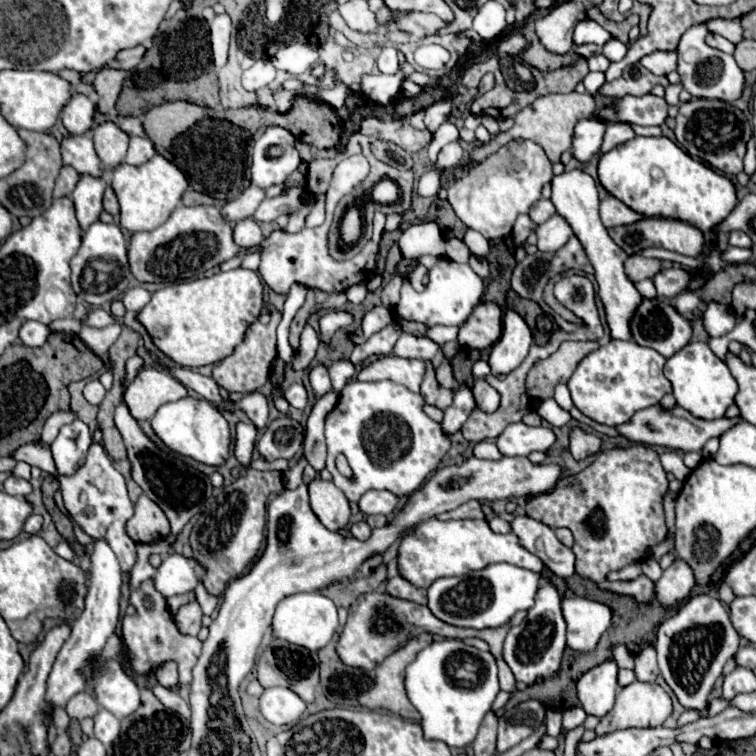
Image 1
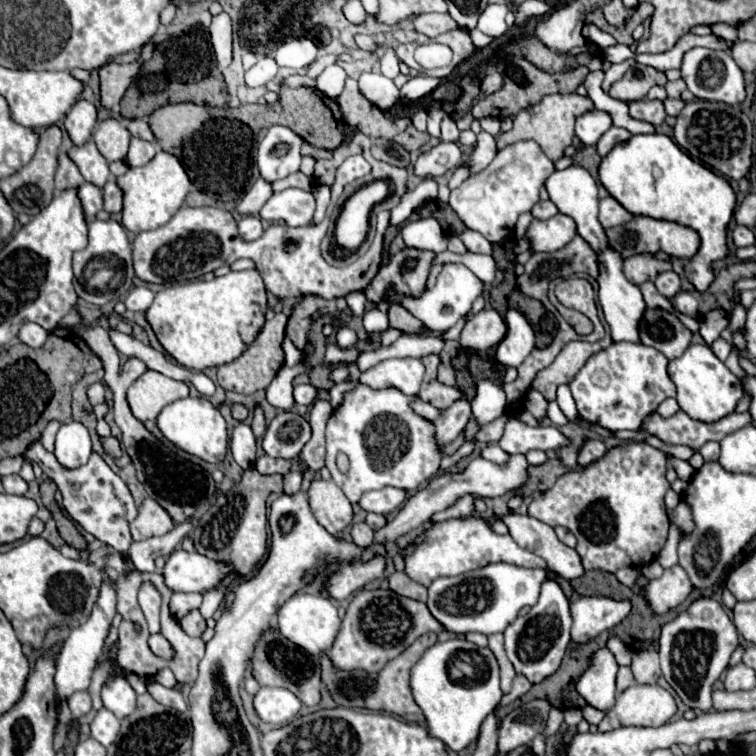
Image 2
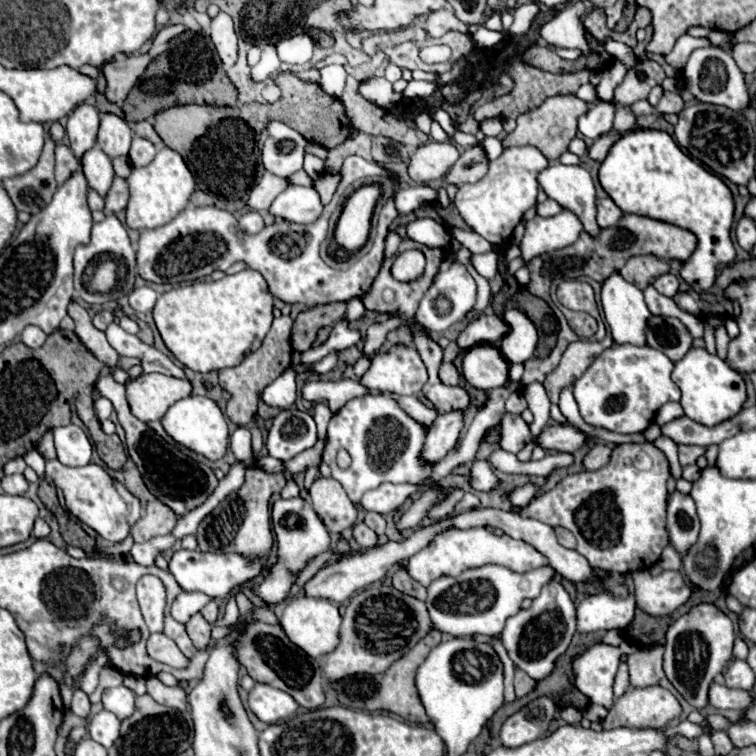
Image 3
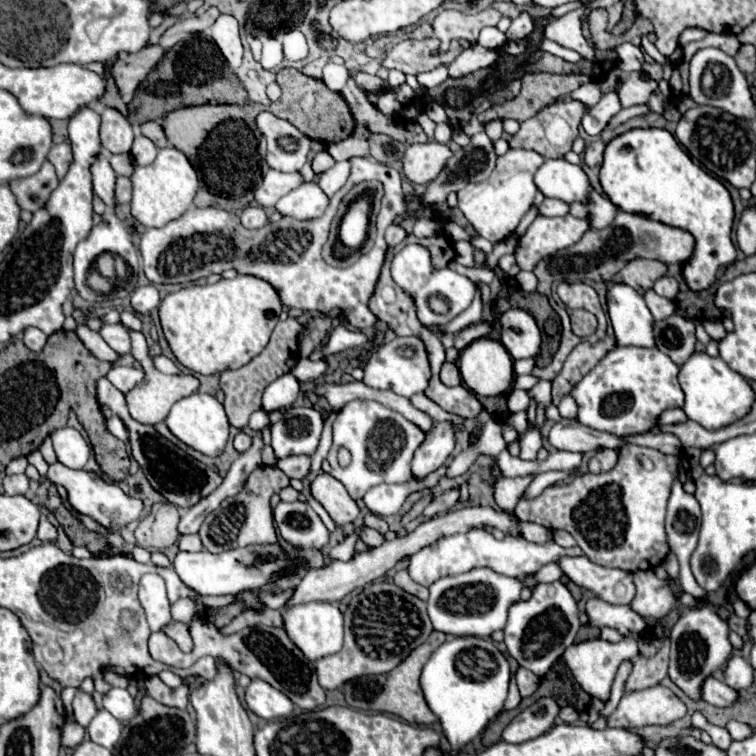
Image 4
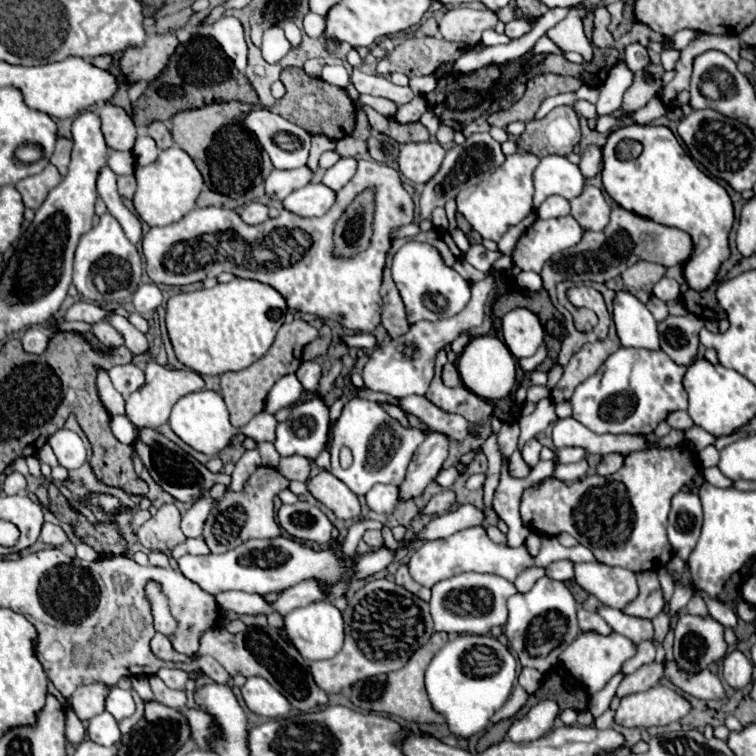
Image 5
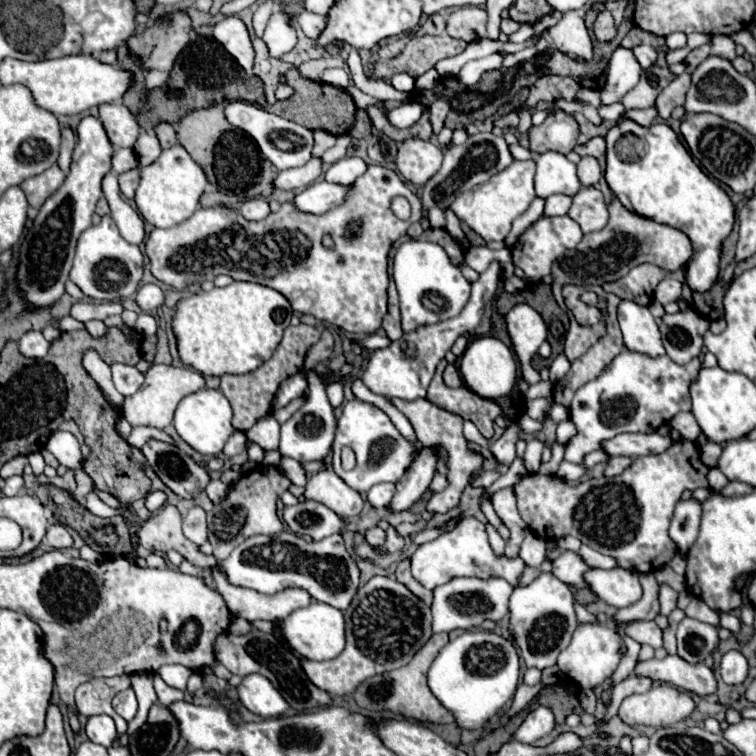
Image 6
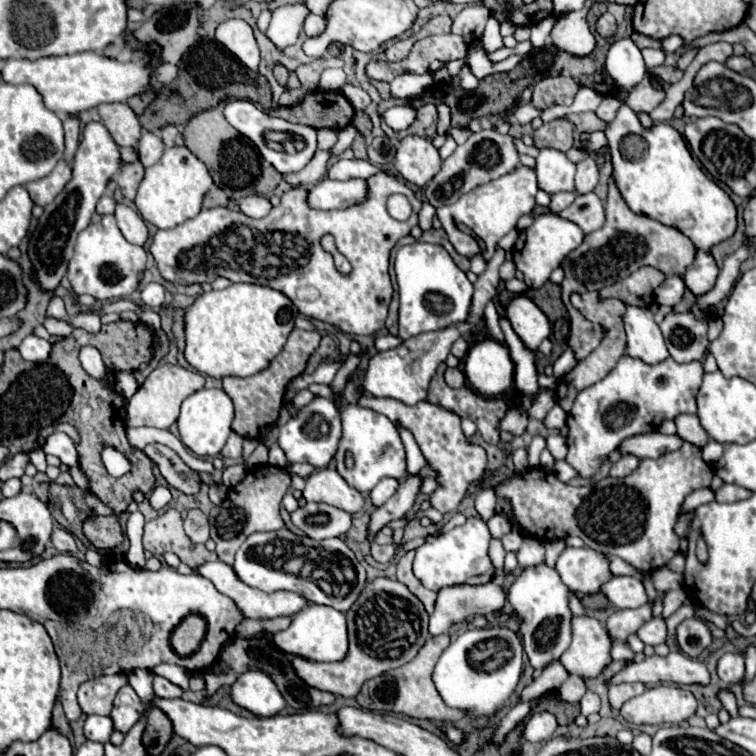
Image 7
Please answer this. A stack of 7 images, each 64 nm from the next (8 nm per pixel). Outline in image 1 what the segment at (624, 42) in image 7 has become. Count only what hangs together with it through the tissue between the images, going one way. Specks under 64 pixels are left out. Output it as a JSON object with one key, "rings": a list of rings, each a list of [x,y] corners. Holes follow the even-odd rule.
{"rings":[[[590,116],[584,118],[576,124],[576,132],[574,132],[574,142],[572,142],[572,154],[580,160],[586,162],[590,160],[602,144],[602,136],[606,130],[608,122],[600,120],[598,116]]]}

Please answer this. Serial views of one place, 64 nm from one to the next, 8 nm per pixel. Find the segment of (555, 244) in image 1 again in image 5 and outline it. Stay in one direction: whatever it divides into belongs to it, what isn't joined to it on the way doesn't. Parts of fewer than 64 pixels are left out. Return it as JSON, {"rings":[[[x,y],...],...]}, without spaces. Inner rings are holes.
{"rings":[[[570,216],[550,218],[550,220],[538,218],[520,236],[520,240],[512,252],[512,260],[518,268],[540,274],[540,268],[544,268],[544,264],[556,252],[562,252],[562,250],[578,244],[582,234],[584,234],[584,230]]]}

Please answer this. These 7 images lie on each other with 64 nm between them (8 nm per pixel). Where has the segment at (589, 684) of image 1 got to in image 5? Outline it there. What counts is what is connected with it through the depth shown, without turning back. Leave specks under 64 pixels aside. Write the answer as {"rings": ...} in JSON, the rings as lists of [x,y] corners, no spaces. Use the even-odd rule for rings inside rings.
{"rings":[[[580,632],[576,640],[560,654],[560,664],[572,672],[572,676],[588,690],[588,694],[596,694],[604,688],[604,684],[622,668],[622,664],[636,654],[636,646],[618,632],[610,632],[608,636],[600,632]]]}

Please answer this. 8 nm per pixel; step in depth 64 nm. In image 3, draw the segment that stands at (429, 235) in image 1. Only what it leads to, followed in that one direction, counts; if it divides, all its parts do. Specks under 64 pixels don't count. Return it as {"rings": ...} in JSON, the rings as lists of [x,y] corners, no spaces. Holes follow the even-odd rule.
{"rings":[[[418,218],[408,224],[408,236],[426,246],[448,246],[450,234],[448,230],[432,218]]]}

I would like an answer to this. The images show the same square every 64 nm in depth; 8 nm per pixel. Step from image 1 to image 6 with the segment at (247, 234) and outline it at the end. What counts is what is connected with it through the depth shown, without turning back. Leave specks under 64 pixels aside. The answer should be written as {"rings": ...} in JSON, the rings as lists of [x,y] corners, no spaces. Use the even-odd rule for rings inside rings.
{"rings":[[[250,198],[250,200],[242,202],[240,214],[248,220],[264,220],[270,214],[270,206],[262,198]]]}

